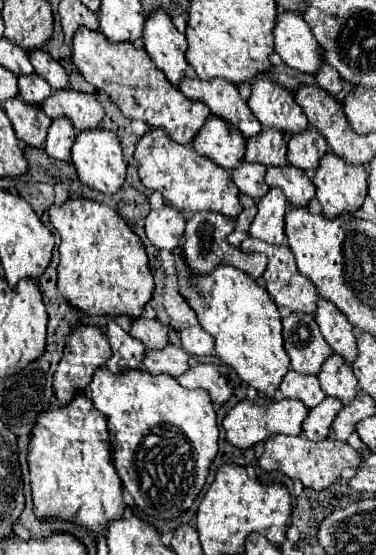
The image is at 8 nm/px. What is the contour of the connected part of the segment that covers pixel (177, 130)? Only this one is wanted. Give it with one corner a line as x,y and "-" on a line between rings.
79,27
73,37
71,61
91,85
103,89
109,99
117,103
125,117
141,119
151,127
161,127
177,143
189,143
211,115
205,103
185,99
185,95
181,95
181,91
165,79
163,71
155,67
147,51
143,47
135,47
133,43
113,43
99,31

